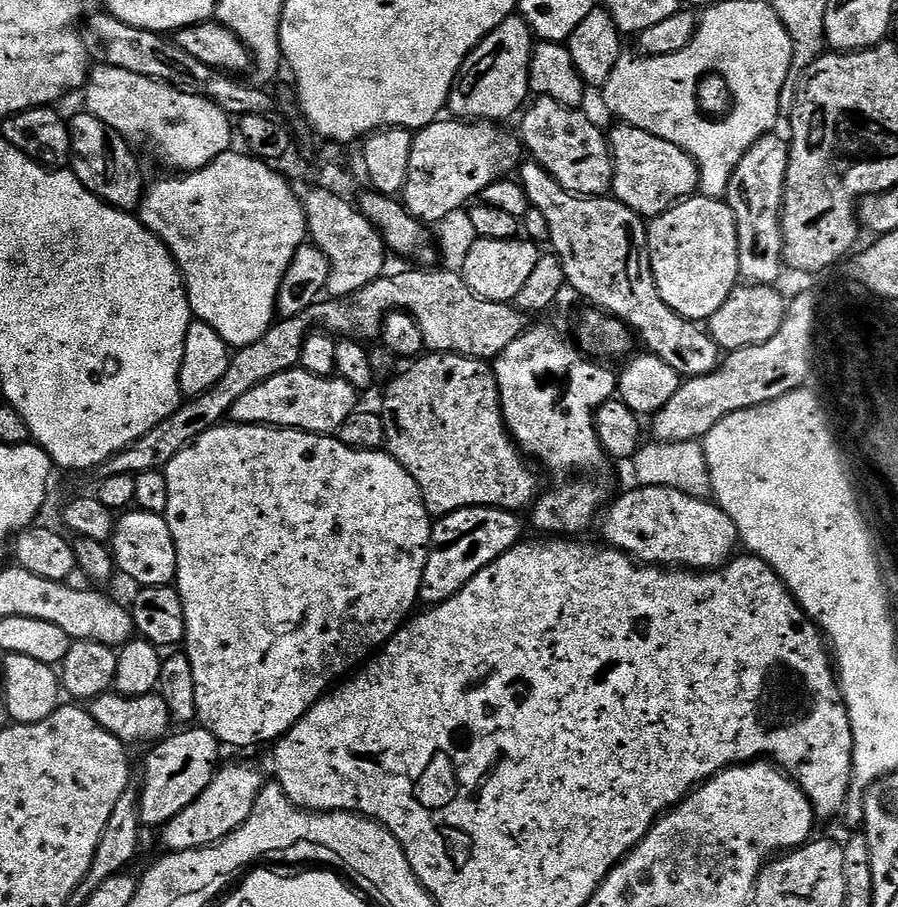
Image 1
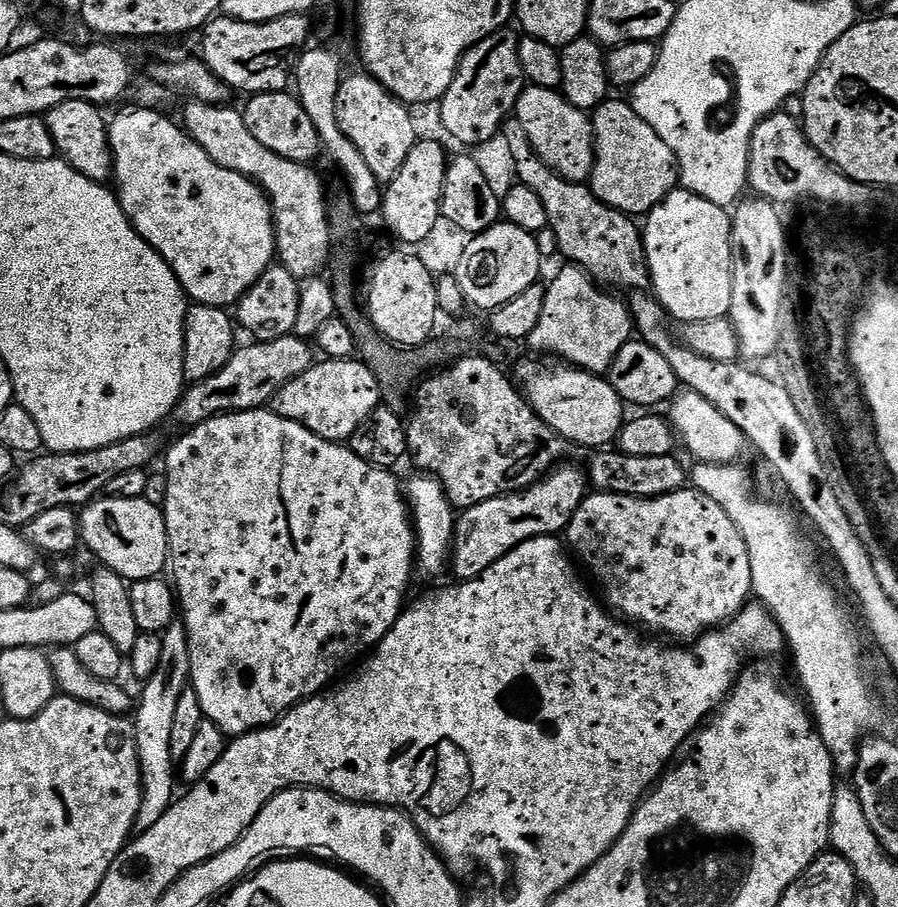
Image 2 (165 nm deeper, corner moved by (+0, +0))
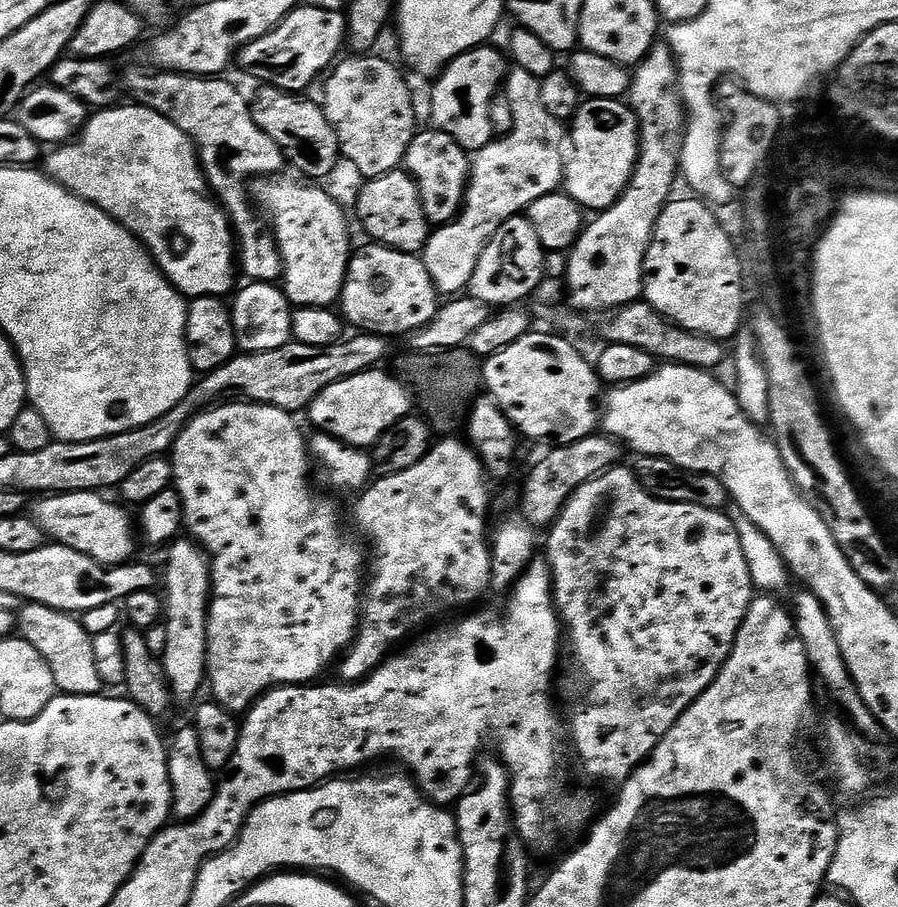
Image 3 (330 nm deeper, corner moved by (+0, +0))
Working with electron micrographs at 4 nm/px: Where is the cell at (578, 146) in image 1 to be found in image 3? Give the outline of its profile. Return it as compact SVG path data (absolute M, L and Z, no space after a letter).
M513 67L509 71L503 85L503 95L507 96L510 102L510 110L514 114L514 122L512 123L512 131L501 135L499 138L493 139L492 143L488 144L479 152L471 157L472 175L468 178L468 193L464 196L464 206L460 209L460 215L455 220L451 220L448 224L441 224L429 235L428 245L425 246L422 253L422 259L426 270L430 274L430 278L434 282L437 293L445 294L444 292L452 292L448 294L460 294L467 289L470 278L474 274L474 266L478 266L478 258L482 254L482 250L488 245L488 239L491 238L502 227L505 222L512 216L518 216L527 213L528 207L536 202L538 198L542 198L546 194L557 191L564 183L564 165L566 163L566 128L565 125L558 119L554 118L554 114L550 114L550 110L546 110L546 106L542 103L542 90L540 89L540 80L534 74L526 74L526 70Z

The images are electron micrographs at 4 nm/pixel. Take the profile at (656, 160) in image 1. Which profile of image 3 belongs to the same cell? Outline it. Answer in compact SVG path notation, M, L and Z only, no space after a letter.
M585 99L570 121L570 151L564 165L563 191L570 199L578 201L581 208L593 208L593 213L599 214L614 202L618 202L618 198L627 190L632 172L636 168L636 161L639 159L640 124L636 121L636 114L631 107L623 99Z

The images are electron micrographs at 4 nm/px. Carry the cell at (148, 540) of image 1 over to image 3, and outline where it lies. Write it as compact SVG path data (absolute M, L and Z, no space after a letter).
M61 492L59 494L48 494L30 508L30 515L38 522L38 526L44 531L49 541L61 544L67 548L78 550L90 558L94 558L105 566L110 564L126 564L133 559L136 552L136 540L138 544L138 532L134 527L134 520L128 517L129 509L119 503L111 504L103 500L100 492Z

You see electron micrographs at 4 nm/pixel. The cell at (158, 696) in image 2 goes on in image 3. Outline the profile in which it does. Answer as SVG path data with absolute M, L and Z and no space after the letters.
M180 538L167 545L168 561L162 568L162 617L166 630L164 673L172 688L173 701L192 700L206 684L208 666L208 604L212 601L212 565L195 540Z

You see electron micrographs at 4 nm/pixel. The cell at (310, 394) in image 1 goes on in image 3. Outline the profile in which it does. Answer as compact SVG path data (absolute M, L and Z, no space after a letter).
M379 367L369 368L350 378L342 378L314 397L306 409L306 417L316 432L338 438L351 448L371 450L376 443L403 416L409 415L414 408L414 397L403 380L388 372L380 372Z

